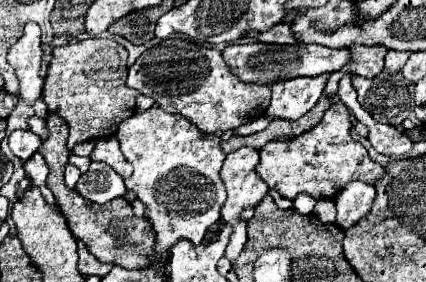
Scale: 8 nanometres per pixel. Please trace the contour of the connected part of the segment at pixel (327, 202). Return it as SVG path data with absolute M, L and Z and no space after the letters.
M319 199L313 213L315 213L323 223L333 223L333 221L329 221L329 219L335 219L335 205L333 205L331 199Z

